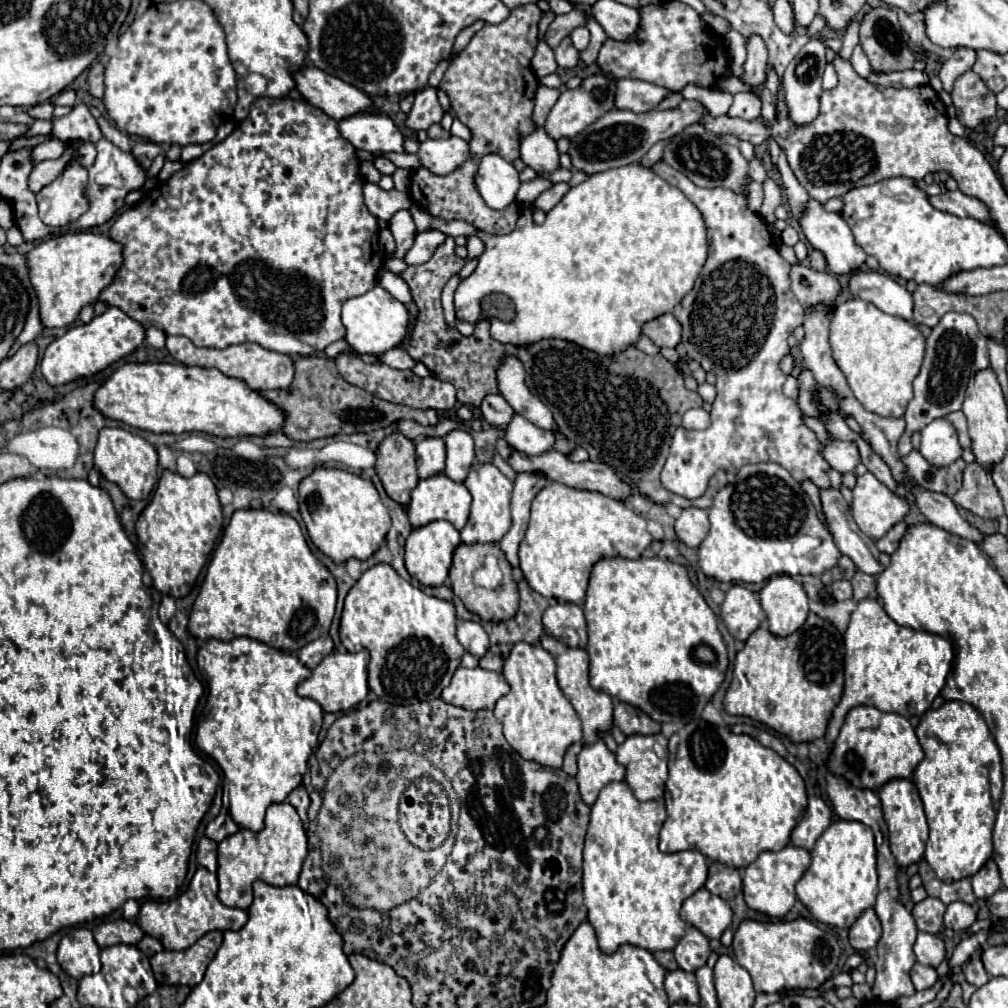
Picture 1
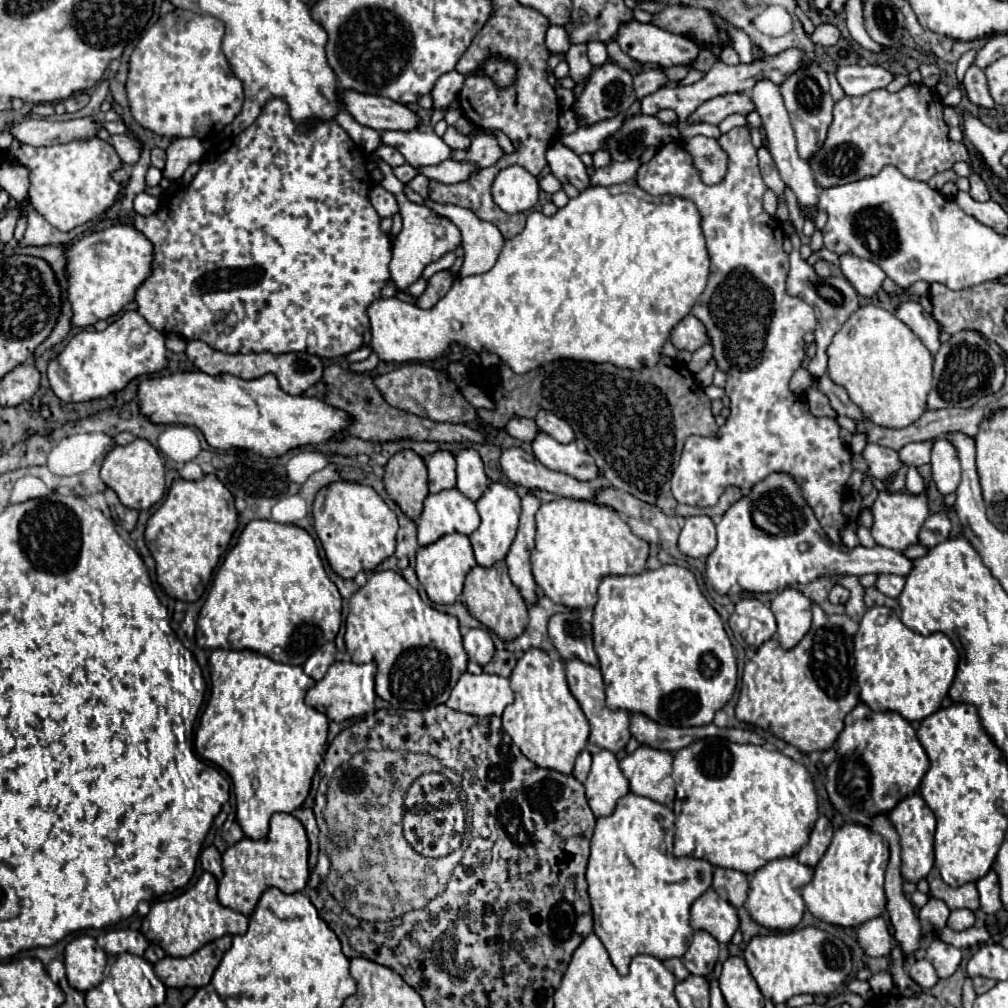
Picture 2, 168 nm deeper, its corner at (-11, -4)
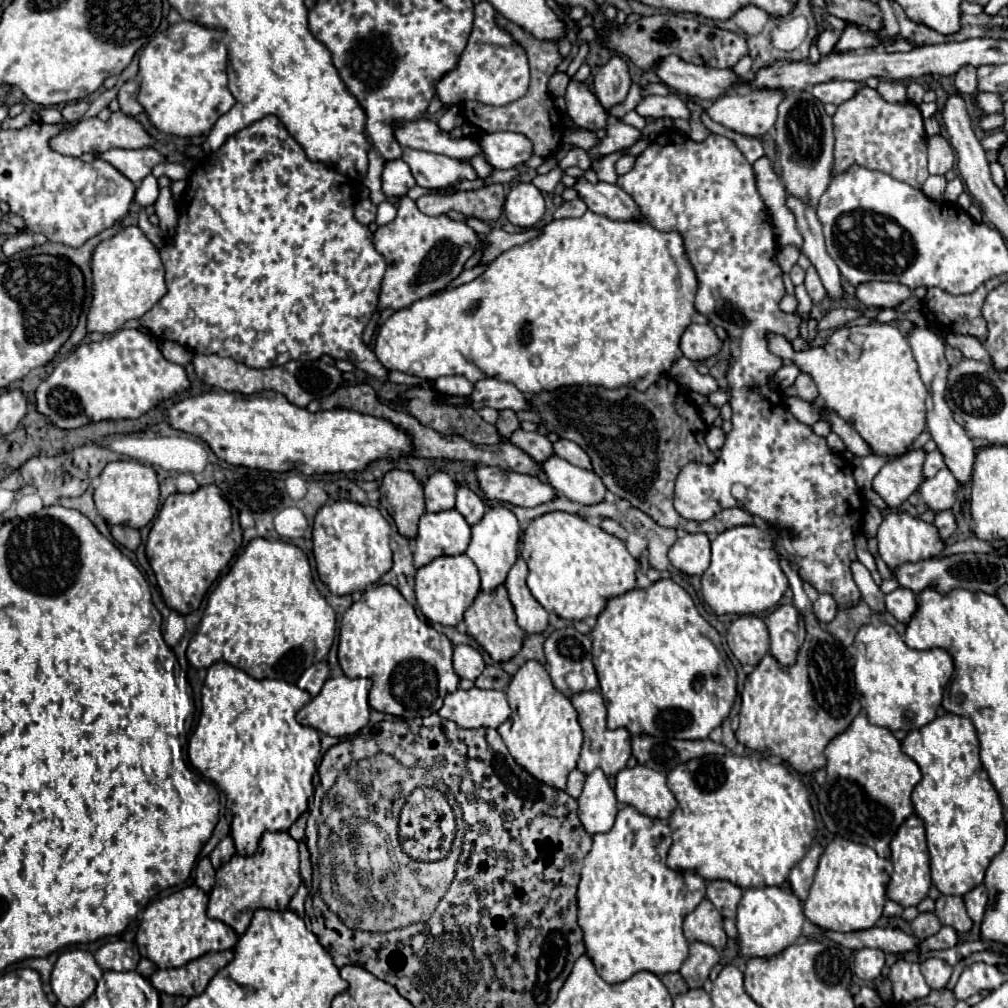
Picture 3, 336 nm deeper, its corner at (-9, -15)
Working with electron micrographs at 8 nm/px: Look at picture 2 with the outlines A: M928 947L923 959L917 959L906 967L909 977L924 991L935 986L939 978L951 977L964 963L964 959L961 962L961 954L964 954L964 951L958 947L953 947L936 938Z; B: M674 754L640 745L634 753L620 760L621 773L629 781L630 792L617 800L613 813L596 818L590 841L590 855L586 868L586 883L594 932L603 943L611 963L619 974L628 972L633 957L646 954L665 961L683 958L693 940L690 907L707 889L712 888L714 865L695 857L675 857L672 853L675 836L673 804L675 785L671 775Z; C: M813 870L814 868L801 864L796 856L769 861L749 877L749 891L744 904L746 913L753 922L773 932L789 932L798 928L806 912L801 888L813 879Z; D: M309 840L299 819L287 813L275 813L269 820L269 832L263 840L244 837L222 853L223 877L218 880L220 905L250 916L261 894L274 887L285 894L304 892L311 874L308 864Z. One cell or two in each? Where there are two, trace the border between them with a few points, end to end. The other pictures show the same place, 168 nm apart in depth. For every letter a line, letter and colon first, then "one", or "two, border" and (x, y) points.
A: two, border (924, 957), (933, 968), (940, 977)
B: two, border (630, 792), (632, 791), (672, 807)
C: one
D: one

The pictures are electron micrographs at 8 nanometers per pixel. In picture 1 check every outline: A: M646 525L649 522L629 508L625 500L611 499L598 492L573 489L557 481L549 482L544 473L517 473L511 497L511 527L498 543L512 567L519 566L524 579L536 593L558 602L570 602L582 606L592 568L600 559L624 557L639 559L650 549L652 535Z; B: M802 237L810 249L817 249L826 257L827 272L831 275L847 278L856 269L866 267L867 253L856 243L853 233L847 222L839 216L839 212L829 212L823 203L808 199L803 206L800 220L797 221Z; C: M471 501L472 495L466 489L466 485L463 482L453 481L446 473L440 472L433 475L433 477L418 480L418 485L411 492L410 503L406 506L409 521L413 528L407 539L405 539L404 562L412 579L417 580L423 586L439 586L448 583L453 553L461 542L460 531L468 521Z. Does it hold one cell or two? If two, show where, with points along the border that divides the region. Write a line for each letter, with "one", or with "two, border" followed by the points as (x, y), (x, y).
A: two, border (549, 482), (530, 503), (527, 528), (519, 543), (517, 552), (519, 565)
B: one
C: two, border (413, 528), (426, 524), (431, 520), (444, 519), (459, 532)

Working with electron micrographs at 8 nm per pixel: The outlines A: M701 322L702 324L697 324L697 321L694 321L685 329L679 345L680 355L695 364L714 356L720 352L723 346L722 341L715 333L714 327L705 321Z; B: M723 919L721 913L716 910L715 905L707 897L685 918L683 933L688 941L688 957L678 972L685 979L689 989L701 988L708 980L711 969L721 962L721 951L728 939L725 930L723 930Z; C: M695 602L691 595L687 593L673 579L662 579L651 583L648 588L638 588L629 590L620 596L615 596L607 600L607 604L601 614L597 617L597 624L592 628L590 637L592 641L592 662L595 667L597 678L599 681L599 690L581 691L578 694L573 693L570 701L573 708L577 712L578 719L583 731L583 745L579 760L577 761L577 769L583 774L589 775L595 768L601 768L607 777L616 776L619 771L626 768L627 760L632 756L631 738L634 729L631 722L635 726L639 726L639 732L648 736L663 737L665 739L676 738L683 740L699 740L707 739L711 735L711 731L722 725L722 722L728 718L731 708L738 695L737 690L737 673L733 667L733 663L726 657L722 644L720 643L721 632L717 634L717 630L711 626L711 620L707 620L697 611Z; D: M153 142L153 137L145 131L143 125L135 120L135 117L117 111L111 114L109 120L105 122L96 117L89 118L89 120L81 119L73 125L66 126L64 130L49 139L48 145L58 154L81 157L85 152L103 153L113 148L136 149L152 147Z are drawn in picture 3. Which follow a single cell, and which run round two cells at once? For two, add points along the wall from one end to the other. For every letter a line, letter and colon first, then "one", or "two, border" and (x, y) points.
A: one
B: two, border (688, 943), (702, 941), (720, 952)
C: two, border (599, 690), (604, 700), (605, 723), (611, 729), (624, 727), (632, 733)
D: one

